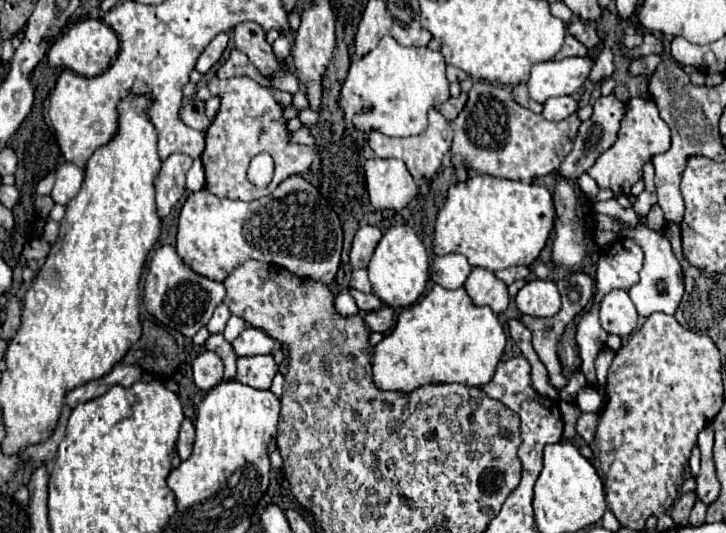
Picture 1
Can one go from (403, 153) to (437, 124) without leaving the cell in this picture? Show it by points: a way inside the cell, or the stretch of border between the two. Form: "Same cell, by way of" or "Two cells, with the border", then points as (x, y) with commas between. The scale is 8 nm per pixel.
Same cell, by way of (424, 148)

